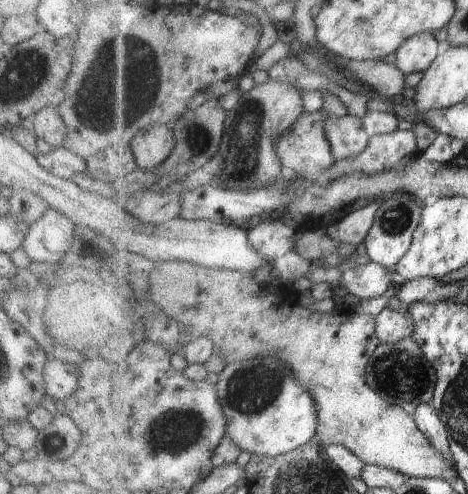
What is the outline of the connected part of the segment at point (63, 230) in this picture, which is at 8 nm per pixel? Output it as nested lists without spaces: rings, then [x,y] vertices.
[[[47,208],[41,217],[30,223],[21,249],[31,262],[59,262],[74,245],[74,226],[62,213]]]

